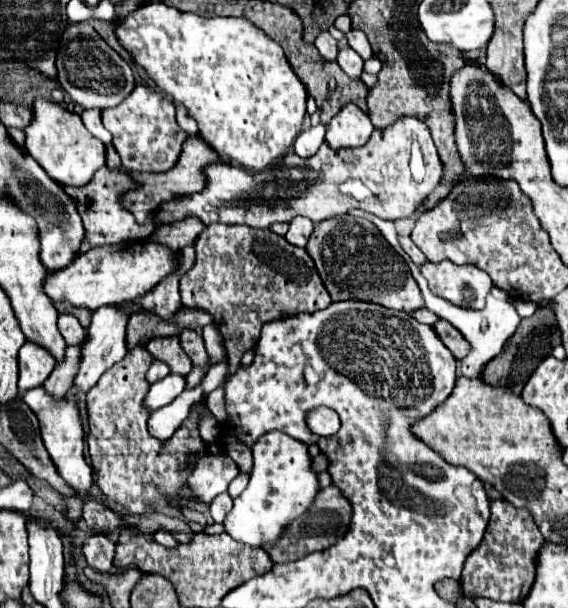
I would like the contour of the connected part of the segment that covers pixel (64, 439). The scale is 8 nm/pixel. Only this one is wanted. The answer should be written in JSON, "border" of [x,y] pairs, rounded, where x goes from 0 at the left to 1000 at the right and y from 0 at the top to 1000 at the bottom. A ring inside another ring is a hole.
{"border":[[[60,637],[53,643],[42,646],[39,653],[49,669],[67,683],[70,689],[70,702],[74,706],[92,706],[95,696],[102,696],[102,719],[74,719],[77,722],[77,732],[85,738],[85,748],[92,755],[92,762],[99,765],[102,771],[102,781],[109,781],[109,788],[116,794],[123,794],[123,801],[130,801],[130,814],[123,817],[113,817],[113,827],[116,827],[116,840],[113,840],[113,854],[120,860],[137,860],[144,857],[144,831],[151,824],[151,814],[158,811],[158,801],[165,798],[165,788],[162,788],[162,768],[151,762],[148,755],[148,745],[144,745],[144,719],[148,719],[148,702],[144,702],[144,689],[137,683],[137,673],[134,673],[134,660],[130,656],[95,656],[92,650],[85,650],[74,637]]]}

